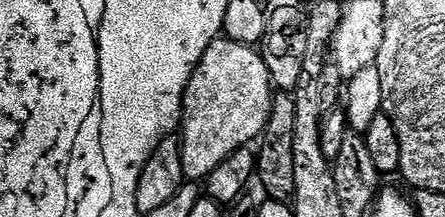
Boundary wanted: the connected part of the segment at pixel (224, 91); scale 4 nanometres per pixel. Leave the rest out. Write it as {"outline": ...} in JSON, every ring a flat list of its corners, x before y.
{"outline":[[228,39,213,41,203,51,181,104,179,140,186,178,193,183,204,182,223,159,252,146,267,127,274,96,267,63,254,46]]}

